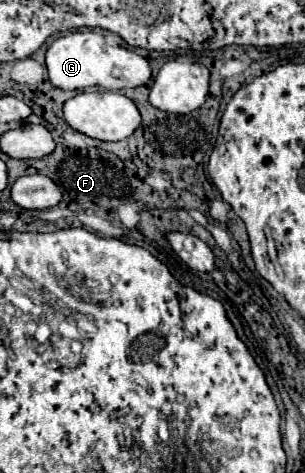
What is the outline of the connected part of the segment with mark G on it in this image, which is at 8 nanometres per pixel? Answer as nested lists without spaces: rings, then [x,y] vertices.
[[[93,30],[89,32],[69,32],[59,36],[45,54],[45,66],[49,82],[61,90],[83,90],[91,86],[101,86],[105,90],[137,88],[151,78],[151,68],[147,58],[121,46],[109,46],[105,38]]]

